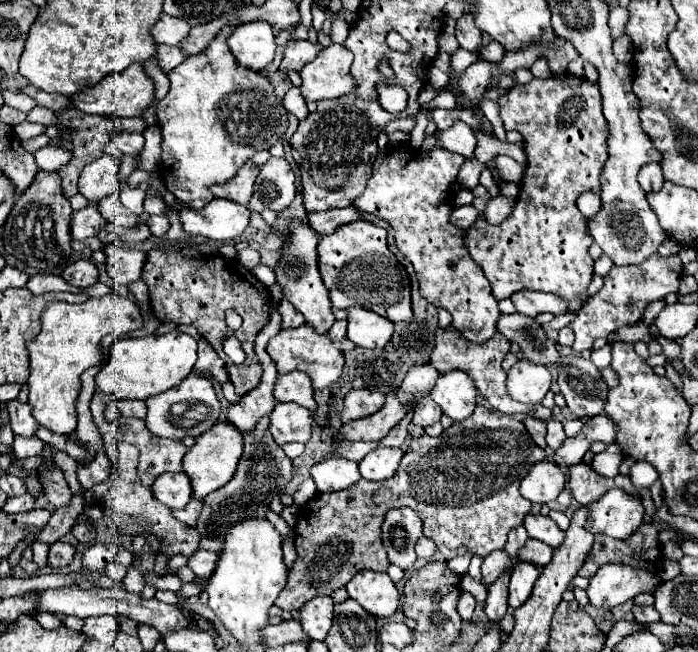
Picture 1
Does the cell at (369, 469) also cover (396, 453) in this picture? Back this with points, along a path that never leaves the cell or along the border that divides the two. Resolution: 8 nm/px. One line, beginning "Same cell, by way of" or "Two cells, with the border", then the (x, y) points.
Same cell, by way of (367, 467)

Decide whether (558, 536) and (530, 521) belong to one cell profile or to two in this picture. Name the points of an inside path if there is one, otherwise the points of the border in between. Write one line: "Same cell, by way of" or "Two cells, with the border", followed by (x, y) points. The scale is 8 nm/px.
Same cell, by way of (540, 532)

